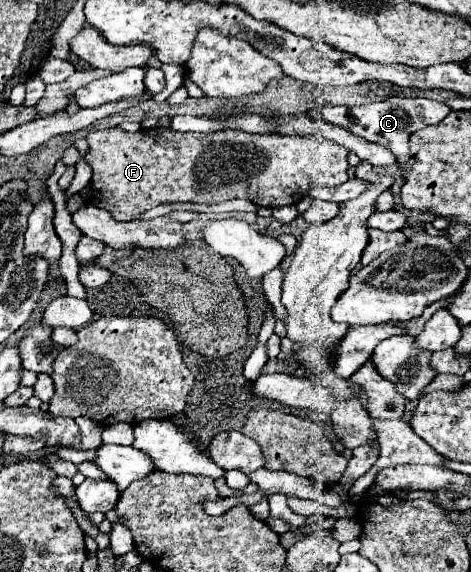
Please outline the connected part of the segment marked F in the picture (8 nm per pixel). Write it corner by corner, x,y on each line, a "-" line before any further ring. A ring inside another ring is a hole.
106,128
88,134
86,140
88,152
84,160
92,166
94,172
92,196
88,202
108,210
116,220
132,220
162,202
218,204
232,198
248,198
256,206
278,208
286,204
298,204
314,186
338,186
348,180
348,148
320,136
302,138
280,134
248,134
242,130
196,134
176,132
172,128
126,132
122,128

